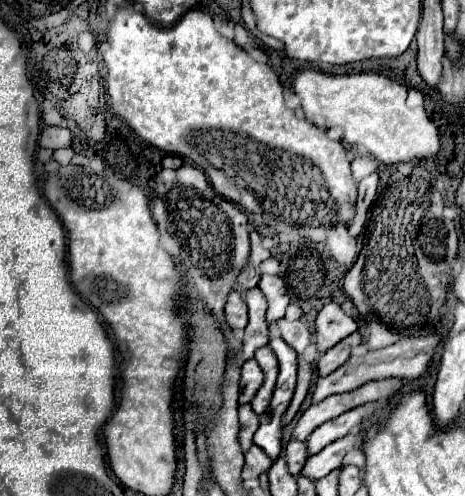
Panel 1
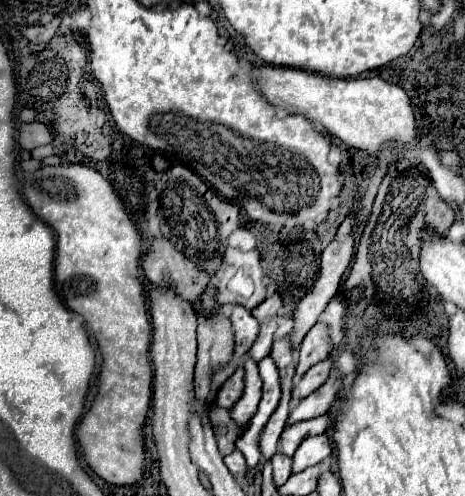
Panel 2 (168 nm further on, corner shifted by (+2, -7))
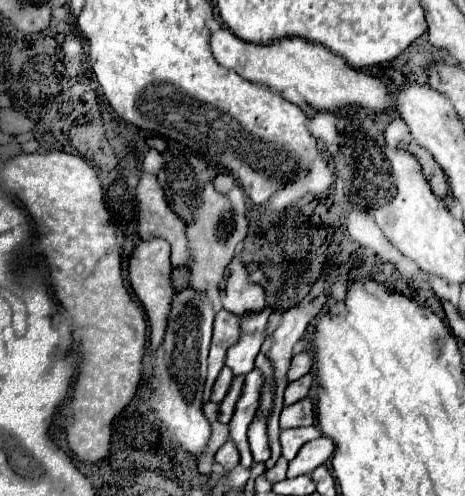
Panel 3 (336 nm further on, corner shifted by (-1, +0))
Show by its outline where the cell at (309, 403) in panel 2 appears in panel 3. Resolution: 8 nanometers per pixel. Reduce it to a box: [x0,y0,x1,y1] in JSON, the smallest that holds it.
[280,400,314,428]

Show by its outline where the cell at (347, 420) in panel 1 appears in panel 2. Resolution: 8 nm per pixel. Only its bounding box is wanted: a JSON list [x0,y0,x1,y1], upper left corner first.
[293,433,331,473]

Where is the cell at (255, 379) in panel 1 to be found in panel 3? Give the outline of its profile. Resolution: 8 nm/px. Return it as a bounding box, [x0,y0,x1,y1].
[210,368,234,402]

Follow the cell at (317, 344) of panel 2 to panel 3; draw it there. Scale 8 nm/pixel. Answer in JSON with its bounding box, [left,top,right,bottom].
[288,352,312,382]

